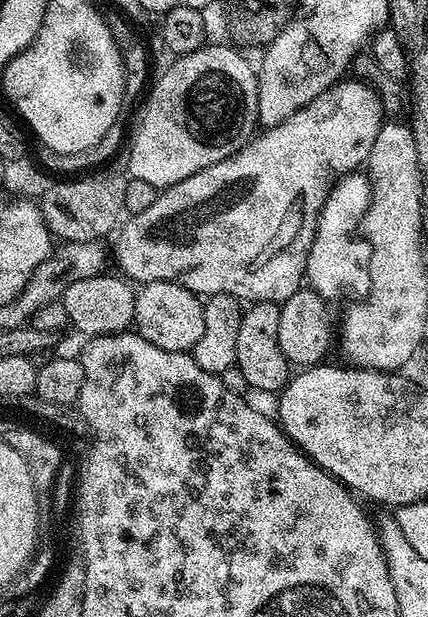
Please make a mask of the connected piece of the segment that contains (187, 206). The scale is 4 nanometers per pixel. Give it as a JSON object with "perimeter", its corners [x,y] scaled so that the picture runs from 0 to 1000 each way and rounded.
{"perimeter":[[[792,131],[776,141],[762,143],[748,156],[734,157],[710,175],[696,177],[682,188],[671,190],[654,203],[640,204],[631,211],[614,211],[598,224],[570,233],[561,243],[549,245],[535,258],[509,261],[509,267],[491,267],[453,287],[435,287],[435,293],[416,293],[404,303],[386,303],[367,314],[360,332],[350,339],[332,339],[332,345],[299,348],[287,357],[278,370],[271,387],[271,413],[266,407],[266,426],[276,434],[278,444],[287,451],[318,462],[357,459],[360,455],[397,455],[444,468],[456,478],[484,481],[491,478],[544,478],[549,485],[563,488],[586,488],[589,491],[652,491],[659,493],[687,475],[703,470],[713,457],[715,423],[724,410],[724,397],[734,391],[738,376],[738,360],[748,350],[752,332],[771,313],[771,306],[783,300],[787,288],[834,276],[839,267],[857,266],[860,250],[869,245],[874,222],[883,222],[883,209],[893,198],[893,178],[888,160],[864,139],[848,133]]]}

